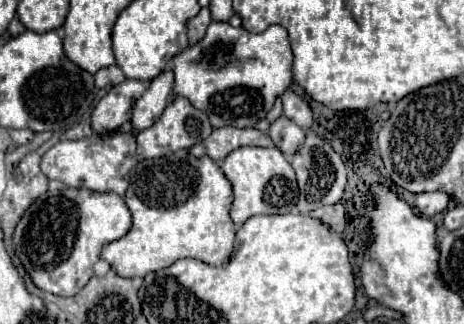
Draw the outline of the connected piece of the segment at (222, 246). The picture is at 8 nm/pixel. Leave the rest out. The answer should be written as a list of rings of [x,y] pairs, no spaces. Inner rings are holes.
[[[182,151],[168,159],[146,159],[130,177],[130,187],[124,199],[128,209],[132,211],[132,229],[122,239],[108,243],[100,255],[120,277],[144,277],[158,269],[170,267],[174,261],[184,257],[200,259],[208,265],[222,265],[230,259],[236,237],[236,227],[230,219],[230,205],[234,195],[230,181],[226,179],[218,163],[210,157],[194,157],[188,151]]]

